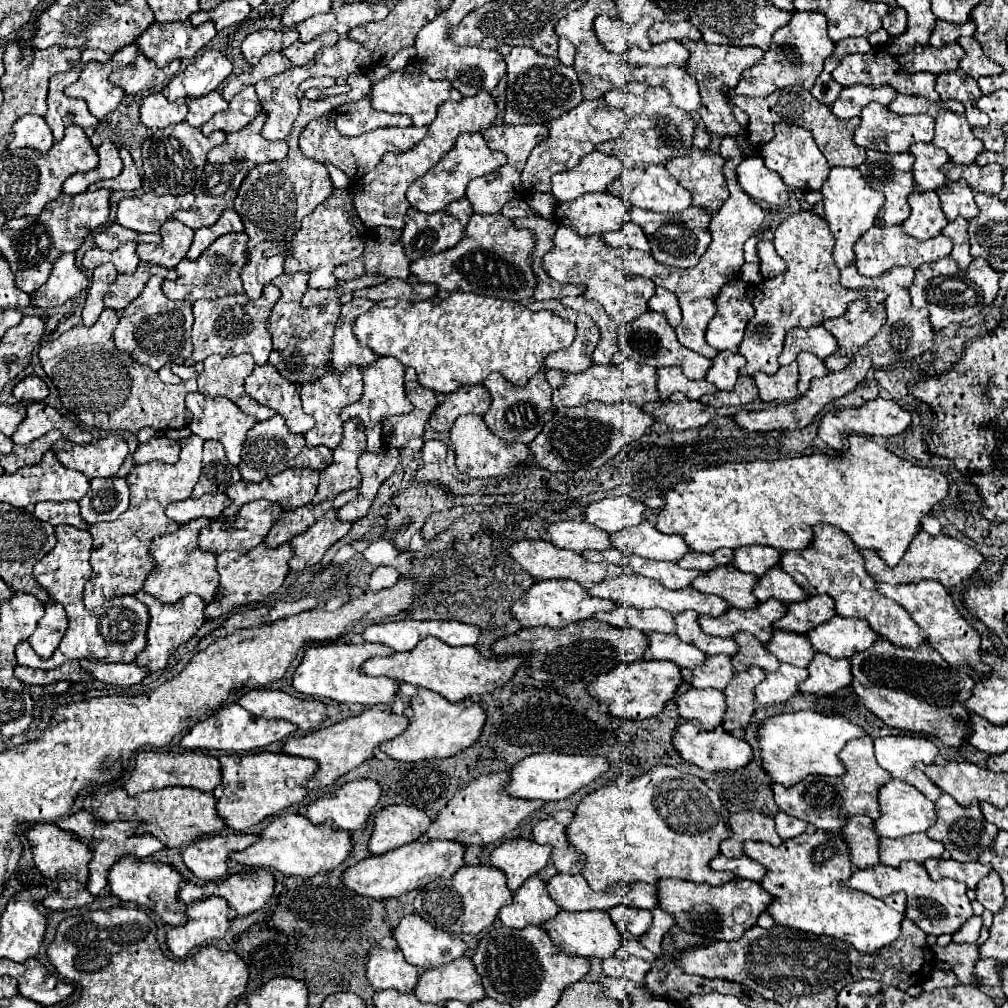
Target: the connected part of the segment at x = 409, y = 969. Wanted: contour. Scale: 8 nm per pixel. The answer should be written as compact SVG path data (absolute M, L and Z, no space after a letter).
M377 946L369 952L367 980L375 990L393 988L411 994L419 982L419 970L413 964L407 964L403 952Z

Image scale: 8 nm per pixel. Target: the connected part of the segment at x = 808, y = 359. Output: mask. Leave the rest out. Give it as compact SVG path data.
M801 352L797 356L797 364L799 364L799 382L797 382L797 388L799 388L799 394L805 394L807 388L809 388L809 382L813 378L821 378L825 374L829 374L829 370L825 368L823 360L819 360L817 356L809 354L809 352Z

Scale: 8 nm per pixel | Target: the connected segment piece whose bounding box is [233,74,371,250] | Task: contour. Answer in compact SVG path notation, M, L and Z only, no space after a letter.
M365 74L359 76L349 76L347 78L347 86L349 92L339 94L339 96L329 96L325 100L313 102L307 98L301 98L301 110L297 120L293 122L291 134L287 136L287 144L289 144L289 154L285 160L281 162L265 162L259 164L255 168L249 170L249 174L245 176L237 198L235 198L235 212L241 216L243 224L245 224L245 234L249 236L247 240L247 250L255 248L261 242L281 242L281 240L291 240L291 236L295 236L295 232L299 230L299 224L303 220L305 214L309 214L317 204L321 204L323 200L327 200L327 196L331 196L333 192L333 184L329 178L329 172L323 164L317 164L315 160L307 160L301 152L299 152L299 134L303 130L303 126L315 118L319 118L323 112L331 112L341 104L347 104L351 100L361 100L369 94L371 90L371 80Z

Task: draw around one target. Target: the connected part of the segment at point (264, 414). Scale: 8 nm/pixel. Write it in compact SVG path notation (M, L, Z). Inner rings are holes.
M213 354L205 358L205 370L197 378L199 392L209 396L227 396L245 414L257 420L269 420L277 412L267 406L261 406L243 390L243 382L251 374L253 366L255 362L249 354L239 354L239 356Z

